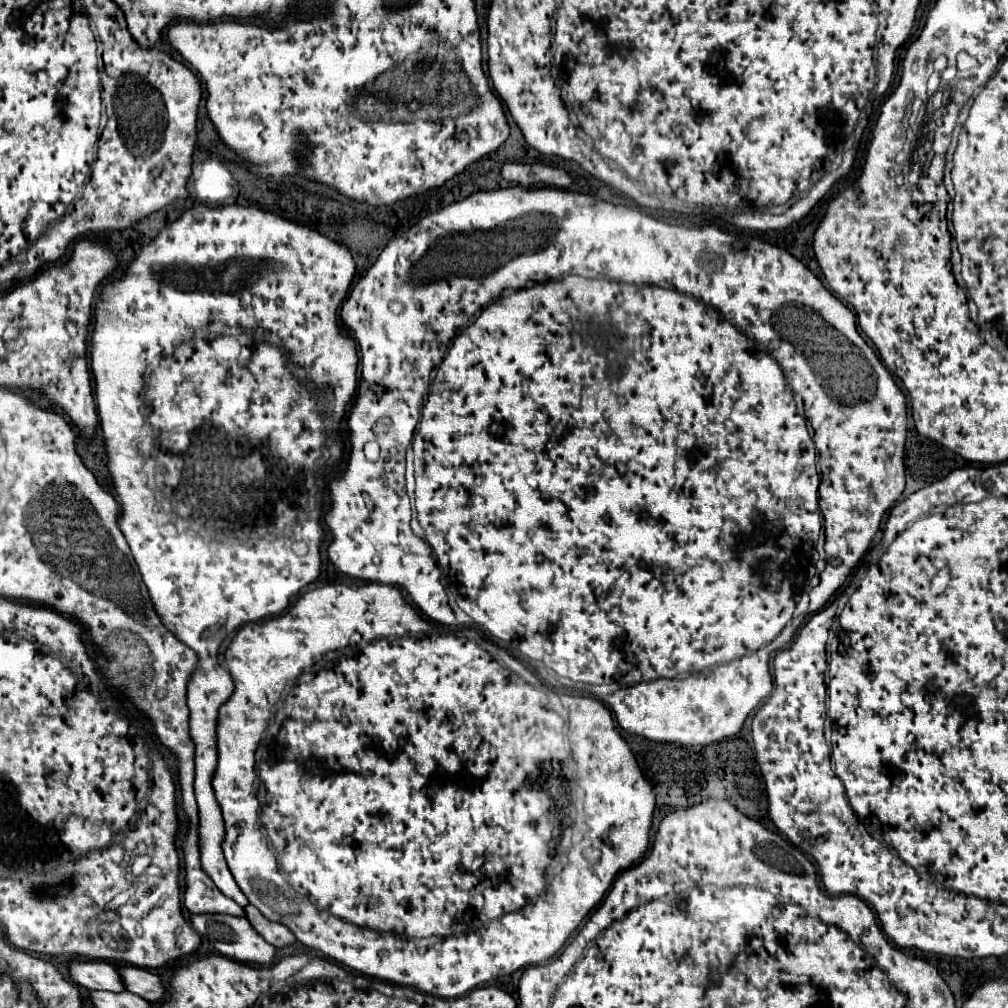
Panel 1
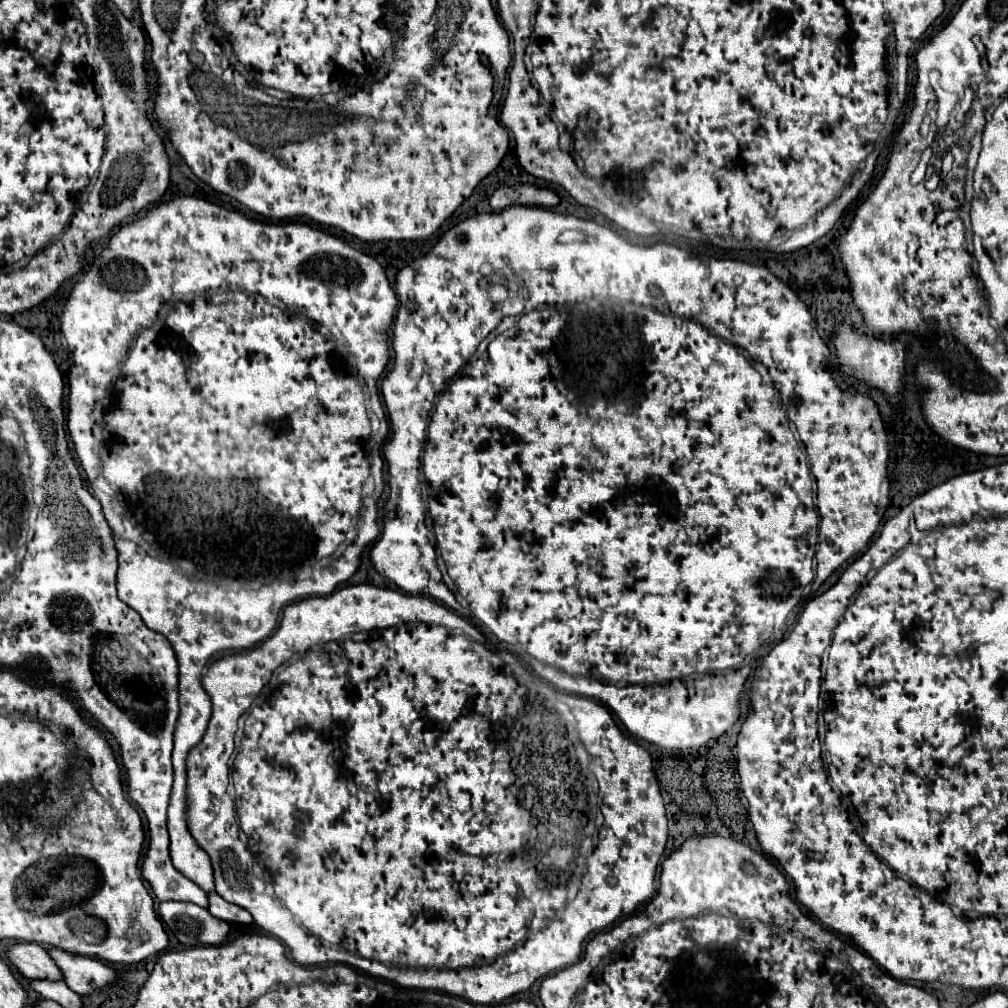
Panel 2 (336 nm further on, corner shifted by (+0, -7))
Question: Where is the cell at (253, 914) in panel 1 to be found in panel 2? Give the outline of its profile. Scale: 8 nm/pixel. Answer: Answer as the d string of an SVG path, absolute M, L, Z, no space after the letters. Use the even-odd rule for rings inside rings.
M210 893L210 905L208 905L208 911L218 917L218 919L224 919L228 923L234 923L234 925L244 925L244 927L250 927L254 923L254 919L250 917L248 911L244 911L242 907L238 905L232 905L228 901L224 901L218 893Z

